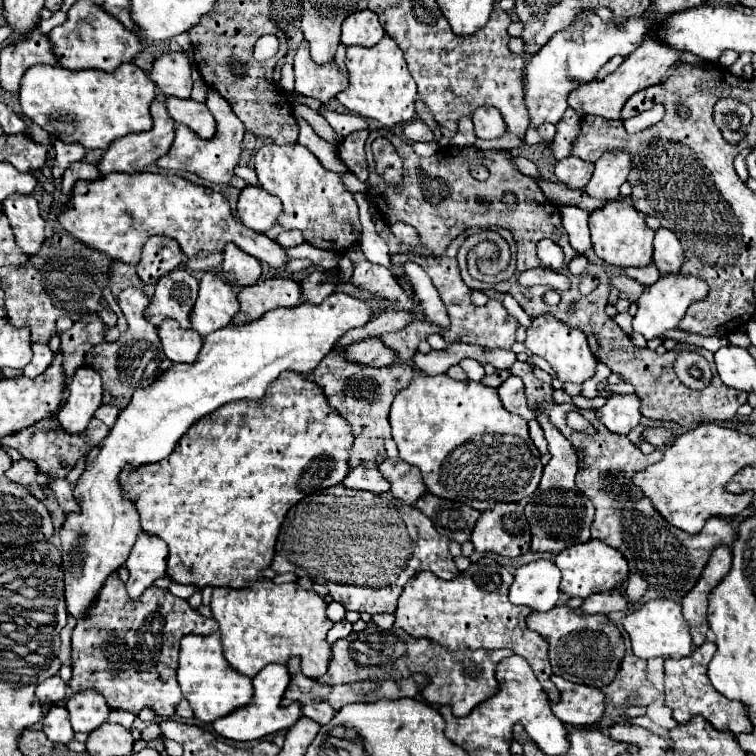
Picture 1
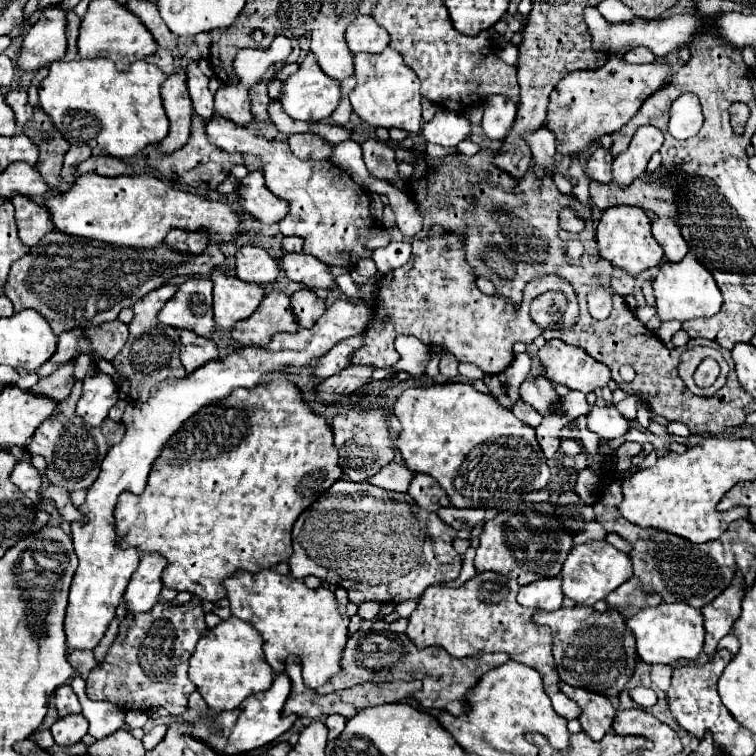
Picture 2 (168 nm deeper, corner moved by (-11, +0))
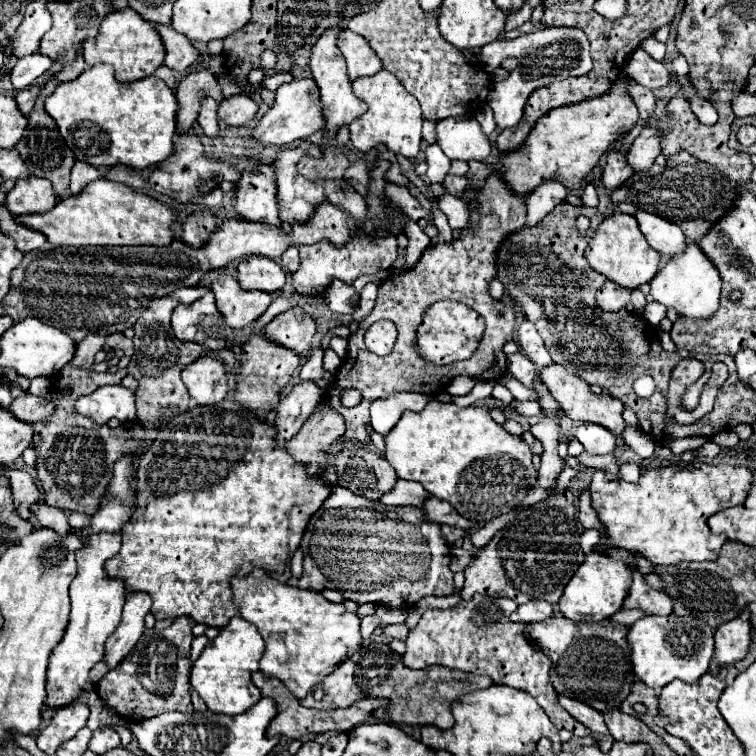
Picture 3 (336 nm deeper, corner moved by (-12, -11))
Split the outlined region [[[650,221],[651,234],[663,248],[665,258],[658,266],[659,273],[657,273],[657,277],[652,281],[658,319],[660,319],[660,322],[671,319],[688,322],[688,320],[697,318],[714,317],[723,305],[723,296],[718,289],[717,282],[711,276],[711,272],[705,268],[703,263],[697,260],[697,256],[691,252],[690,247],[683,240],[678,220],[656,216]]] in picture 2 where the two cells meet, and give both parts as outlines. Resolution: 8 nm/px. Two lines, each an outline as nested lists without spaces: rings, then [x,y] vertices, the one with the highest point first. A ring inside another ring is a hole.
[[[653,217],[651,221],[651,234],[655,241],[661,245],[666,261],[676,262],[687,256],[690,247],[680,232],[676,218]]]
[[[691,250],[683,260],[670,262],[665,259],[658,266],[659,273],[652,281],[652,289],[656,297],[656,312],[660,322],[678,320],[688,322],[697,318],[714,317],[723,305],[723,296],[717,282],[703,263],[697,260]]]

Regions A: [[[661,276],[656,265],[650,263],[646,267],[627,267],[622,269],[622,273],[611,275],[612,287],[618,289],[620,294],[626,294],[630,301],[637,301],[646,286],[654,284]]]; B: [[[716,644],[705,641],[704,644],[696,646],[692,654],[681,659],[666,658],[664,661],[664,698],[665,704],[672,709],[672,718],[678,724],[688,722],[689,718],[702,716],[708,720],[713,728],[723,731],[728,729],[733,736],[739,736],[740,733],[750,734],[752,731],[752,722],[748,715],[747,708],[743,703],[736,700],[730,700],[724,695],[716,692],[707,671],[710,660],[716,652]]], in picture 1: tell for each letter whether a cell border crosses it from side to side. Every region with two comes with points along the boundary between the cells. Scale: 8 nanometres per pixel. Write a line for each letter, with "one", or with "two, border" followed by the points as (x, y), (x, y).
A: two, border (622, 273), (624, 272), (647, 285)
B: one

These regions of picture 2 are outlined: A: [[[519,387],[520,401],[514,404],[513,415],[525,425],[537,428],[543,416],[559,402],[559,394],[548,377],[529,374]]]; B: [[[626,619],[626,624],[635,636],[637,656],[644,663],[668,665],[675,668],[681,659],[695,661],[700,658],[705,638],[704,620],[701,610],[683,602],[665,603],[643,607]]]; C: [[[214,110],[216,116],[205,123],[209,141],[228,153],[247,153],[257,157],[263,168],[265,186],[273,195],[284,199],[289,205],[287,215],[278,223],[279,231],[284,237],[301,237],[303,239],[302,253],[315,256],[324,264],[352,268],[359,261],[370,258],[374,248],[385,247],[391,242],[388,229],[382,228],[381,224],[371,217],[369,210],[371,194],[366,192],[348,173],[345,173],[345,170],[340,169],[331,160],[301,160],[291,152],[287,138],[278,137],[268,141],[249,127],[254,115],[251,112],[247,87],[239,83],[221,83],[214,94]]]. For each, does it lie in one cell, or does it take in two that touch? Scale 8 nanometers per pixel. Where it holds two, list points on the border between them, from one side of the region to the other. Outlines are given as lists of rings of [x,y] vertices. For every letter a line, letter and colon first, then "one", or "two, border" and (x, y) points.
A: two, border (520, 400), (531, 405), (542, 416)
B: one
C: two, border (216, 116), (219, 115), (248, 126)

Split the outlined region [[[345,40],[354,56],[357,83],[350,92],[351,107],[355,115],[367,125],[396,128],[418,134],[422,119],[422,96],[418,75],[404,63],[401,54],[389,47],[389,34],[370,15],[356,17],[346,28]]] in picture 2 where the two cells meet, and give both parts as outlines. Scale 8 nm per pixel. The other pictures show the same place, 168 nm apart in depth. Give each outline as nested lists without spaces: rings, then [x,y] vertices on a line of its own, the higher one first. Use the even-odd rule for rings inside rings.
[[[370,15],[356,17],[346,28],[345,40],[352,55],[378,54],[389,46],[389,34]]]
[[[387,47],[382,53],[367,54],[357,53],[354,55],[355,79],[357,83],[350,92],[351,107],[355,115],[367,125],[384,127],[385,129],[396,128],[405,130],[410,134],[418,134],[422,119],[422,96],[420,92],[420,80],[418,75],[404,63],[401,54],[395,49]]]

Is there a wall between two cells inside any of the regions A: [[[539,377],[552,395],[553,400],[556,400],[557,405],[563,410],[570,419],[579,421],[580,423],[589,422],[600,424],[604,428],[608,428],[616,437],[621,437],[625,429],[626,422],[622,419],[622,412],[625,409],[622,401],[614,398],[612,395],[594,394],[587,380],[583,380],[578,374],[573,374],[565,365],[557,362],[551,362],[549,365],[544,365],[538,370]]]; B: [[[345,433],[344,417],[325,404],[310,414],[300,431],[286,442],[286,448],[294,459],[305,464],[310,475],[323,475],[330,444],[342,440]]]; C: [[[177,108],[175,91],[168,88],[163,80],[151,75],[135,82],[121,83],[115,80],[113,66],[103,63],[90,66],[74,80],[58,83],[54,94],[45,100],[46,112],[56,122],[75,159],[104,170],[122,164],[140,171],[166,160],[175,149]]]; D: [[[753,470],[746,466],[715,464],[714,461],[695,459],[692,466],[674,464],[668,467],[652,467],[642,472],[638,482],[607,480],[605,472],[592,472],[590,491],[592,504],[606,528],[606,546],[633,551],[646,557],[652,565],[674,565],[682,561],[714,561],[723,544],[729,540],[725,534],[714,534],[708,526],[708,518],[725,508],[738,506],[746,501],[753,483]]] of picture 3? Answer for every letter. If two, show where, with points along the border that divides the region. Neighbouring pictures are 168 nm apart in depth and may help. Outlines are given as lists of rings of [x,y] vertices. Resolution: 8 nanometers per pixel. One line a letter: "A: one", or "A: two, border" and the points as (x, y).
A: one
B: one
C: one
D: one

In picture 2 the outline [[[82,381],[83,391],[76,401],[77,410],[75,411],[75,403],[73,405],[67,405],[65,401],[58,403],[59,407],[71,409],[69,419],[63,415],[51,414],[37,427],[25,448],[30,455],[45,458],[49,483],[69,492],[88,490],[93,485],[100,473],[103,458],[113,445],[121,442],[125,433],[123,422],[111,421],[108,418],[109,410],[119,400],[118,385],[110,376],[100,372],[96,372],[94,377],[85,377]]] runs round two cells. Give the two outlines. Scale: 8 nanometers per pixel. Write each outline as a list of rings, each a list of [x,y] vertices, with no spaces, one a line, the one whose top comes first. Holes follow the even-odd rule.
[[[96,372],[94,377],[85,377],[82,381],[83,391],[76,401],[76,413],[87,424],[97,427],[108,418],[109,410],[118,402],[118,385],[110,376],[100,372]]]
[[[65,401],[58,403],[59,407],[69,407],[69,419],[63,415],[51,414],[43,421],[28,444],[26,452],[30,455],[40,455],[45,458],[46,476],[51,485],[66,489],[69,492],[88,490],[100,473],[101,462],[107,456],[113,445],[121,442],[125,433],[123,422],[111,421],[105,418],[97,427],[87,424],[75,411],[75,403],[67,405]]]

